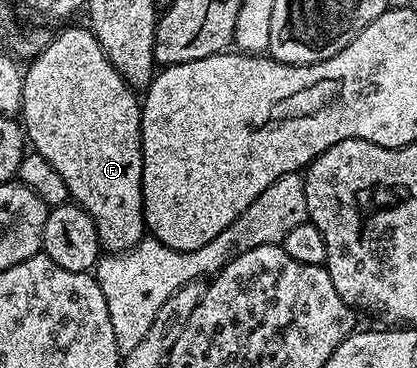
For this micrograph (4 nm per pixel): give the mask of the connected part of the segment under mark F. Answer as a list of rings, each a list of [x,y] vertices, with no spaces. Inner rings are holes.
[[[74,26],[53,35],[27,66],[22,76],[20,122],[33,153],[44,156],[64,176],[71,199],[92,216],[103,251],[132,249],[147,233],[142,211],[139,95],[112,68],[88,28]]]

